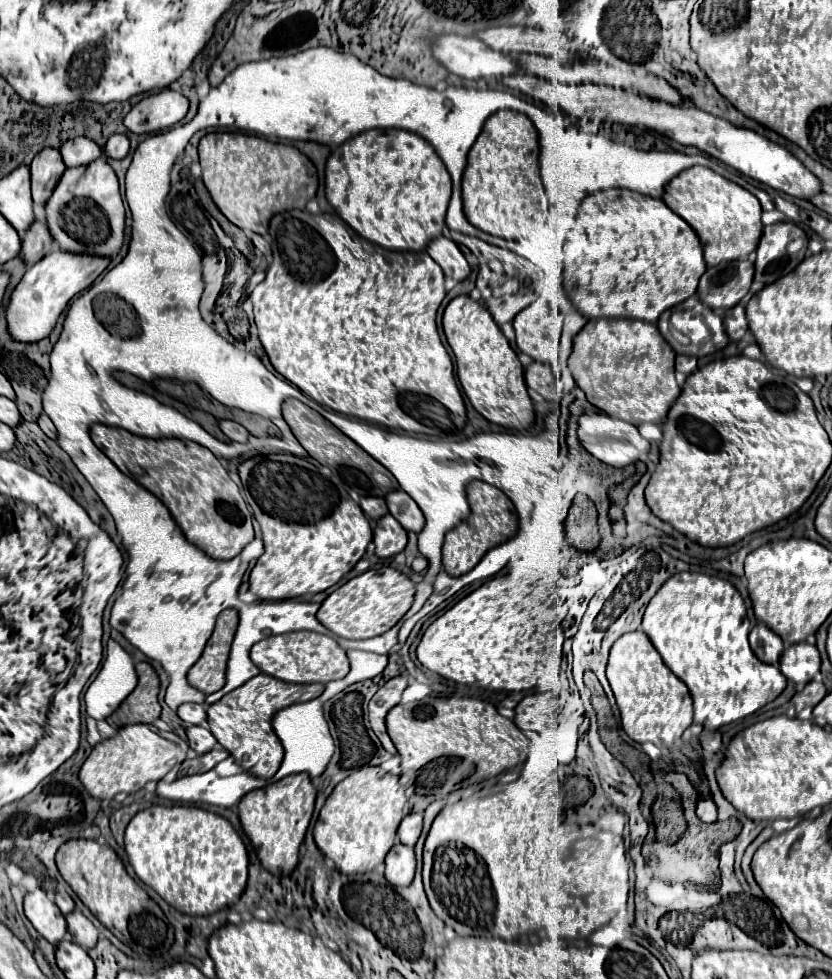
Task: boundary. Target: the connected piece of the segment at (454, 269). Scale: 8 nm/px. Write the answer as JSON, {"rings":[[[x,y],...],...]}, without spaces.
{"rings":[[[439,236],[433,242],[429,242],[427,254],[441,266],[441,270],[445,274],[445,289],[447,292],[452,290],[461,280],[465,280],[471,272],[465,256],[457,248],[457,244],[453,244],[445,236]]]}

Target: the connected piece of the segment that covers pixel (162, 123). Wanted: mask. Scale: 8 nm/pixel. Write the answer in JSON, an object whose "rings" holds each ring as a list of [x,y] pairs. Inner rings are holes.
{"rings":[[[173,90],[143,98],[123,118],[123,124],[133,134],[153,134],[179,124],[189,108],[189,100]]]}

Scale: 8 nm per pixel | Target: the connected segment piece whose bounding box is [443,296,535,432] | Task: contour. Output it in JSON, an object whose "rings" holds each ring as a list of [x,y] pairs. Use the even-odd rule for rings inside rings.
{"rings":[[[457,296],[445,308],[443,332],[455,354],[457,378],[473,408],[493,424],[517,432],[527,430],[535,414],[523,380],[523,366],[489,310],[469,296]]]}

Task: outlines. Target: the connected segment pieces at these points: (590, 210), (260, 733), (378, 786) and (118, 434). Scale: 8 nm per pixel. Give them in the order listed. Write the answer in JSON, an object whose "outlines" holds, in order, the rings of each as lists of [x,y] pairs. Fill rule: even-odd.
{"outlines":[[[[609,188],[583,198],[573,230],[565,238],[565,292],[585,318],[635,318],[657,322],[671,306],[695,294],[701,274],[707,270],[695,230],[671,212],[663,200],[625,188]]],[[[259,674],[209,706],[209,730],[245,772],[251,772],[253,776],[265,780],[273,778],[273,774],[279,770],[283,762],[283,746],[271,726],[275,712],[297,702],[309,702],[317,698],[323,690],[323,684],[289,684],[267,674]]],[[[379,766],[355,770],[349,778],[339,782],[325,800],[313,826],[313,840],[321,854],[335,862],[341,874],[371,872],[383,864],[385,854],[395,842],[405,802],[405,788],[399,784],[399,776],[387,774]]],[[[103,424],[91,426],[91,440],[125,476],[157,496],[169,508],[183,536],[207,556],[231,560],[253,540],[251,514],[239,488],[211,450],[191,440],[143,438]]]]}

